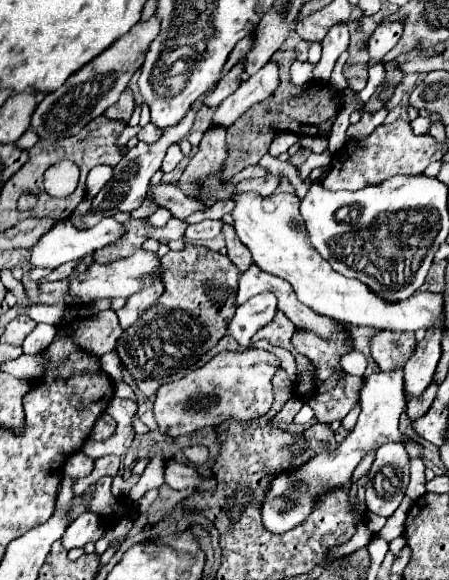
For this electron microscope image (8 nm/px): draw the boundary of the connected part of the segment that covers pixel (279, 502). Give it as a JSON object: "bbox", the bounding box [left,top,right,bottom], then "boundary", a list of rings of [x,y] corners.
{"bbox":[262,369,406,535],"boundary":[[[402,369],[390,373],[372,373],[364,377],[364,387],[360,391],[360,407],[362,413],[358,417],[356,427],[336,449],[320,453],[308,459],[304,465],[290,471],[282,471],[280,475],[270,479],[262,503],[262,523],[270,533],[280,535],[290,531],[292,527],[300,525],[304,519],[310,517],[316,507],[316,499],[336,489],[348,489],[350,477],[366,453],[378,449],[384,443],[406,441],[406,435],[398,429],[398,419],[406,407]]]}

